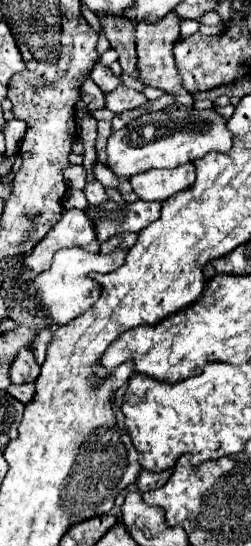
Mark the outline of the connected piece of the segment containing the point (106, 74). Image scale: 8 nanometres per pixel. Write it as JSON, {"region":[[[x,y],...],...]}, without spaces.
{"region":[[[96,64],[96,68],[92,68],[92,76],[90,78],[98,84],[98,88],[102,92],[112,92],[118,86],[122,86],[122,80],[118,76],[114,76],[112,70],[106,68],[106,66],[102,66],[102,64]]]}

